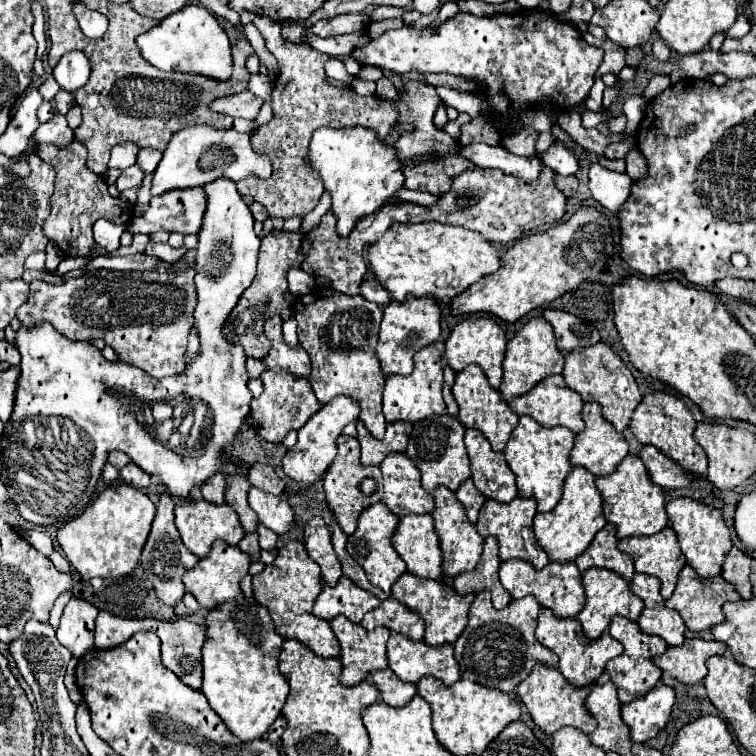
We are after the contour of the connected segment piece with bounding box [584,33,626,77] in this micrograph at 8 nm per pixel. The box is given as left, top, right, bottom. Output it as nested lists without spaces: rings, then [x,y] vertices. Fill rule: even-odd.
[[[590,33],[584,35],[584,39],[590,43],[590,45],[596,45],[600,49],[604,49],[604,61],[602,61],[602,67],[598,67],[596,71],[596,77],[602,77],[606,73],[618,73],[620,69],[626,67],[626,49],[612,43],[610,39],[604,39],[604,41],[598,41],[596,37],[592,37]]]

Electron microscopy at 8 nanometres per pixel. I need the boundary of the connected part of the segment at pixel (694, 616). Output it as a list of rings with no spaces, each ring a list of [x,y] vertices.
[[[686,565],[678,575],[678,583],[676,583],[676,589],[674,589],[672,597],[664,605],[668,609],[678,611],[690,631],[704,631],[704,629],[710,629],[712,625],[722,623],[722,619],[724,619],[722,605],[726,601],[738,601],[738,593],[730,587],[730,583],[726,583],[722,577],[698,579],[696,571],[692,571],[692,567]]]

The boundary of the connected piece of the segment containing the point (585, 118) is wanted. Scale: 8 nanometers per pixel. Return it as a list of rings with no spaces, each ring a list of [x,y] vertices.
[[[586,111],[584,115],[582,115],[582,125],[585,128],[590,129],[590,127],[596,127],[598,123],[604,123],[604,121],[608,121],[608,111],[604,111],[604,113],[594,113],[594,111]]]

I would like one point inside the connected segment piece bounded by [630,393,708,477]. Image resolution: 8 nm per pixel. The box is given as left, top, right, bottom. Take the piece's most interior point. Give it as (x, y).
(662, 420)

